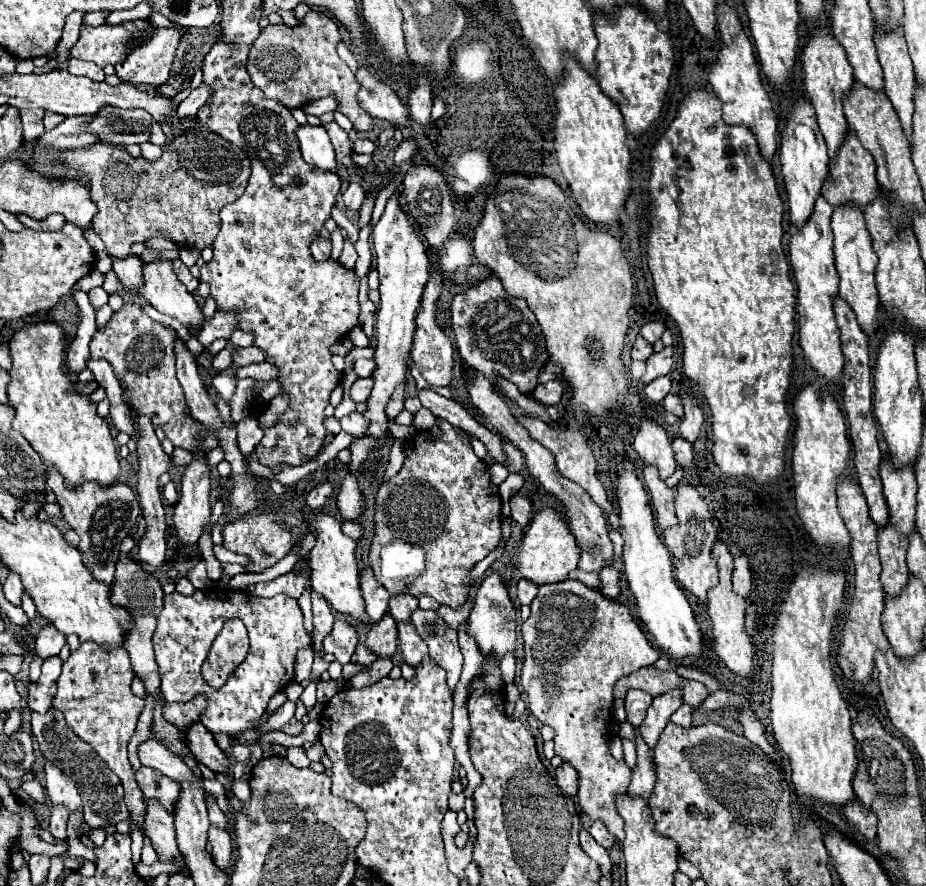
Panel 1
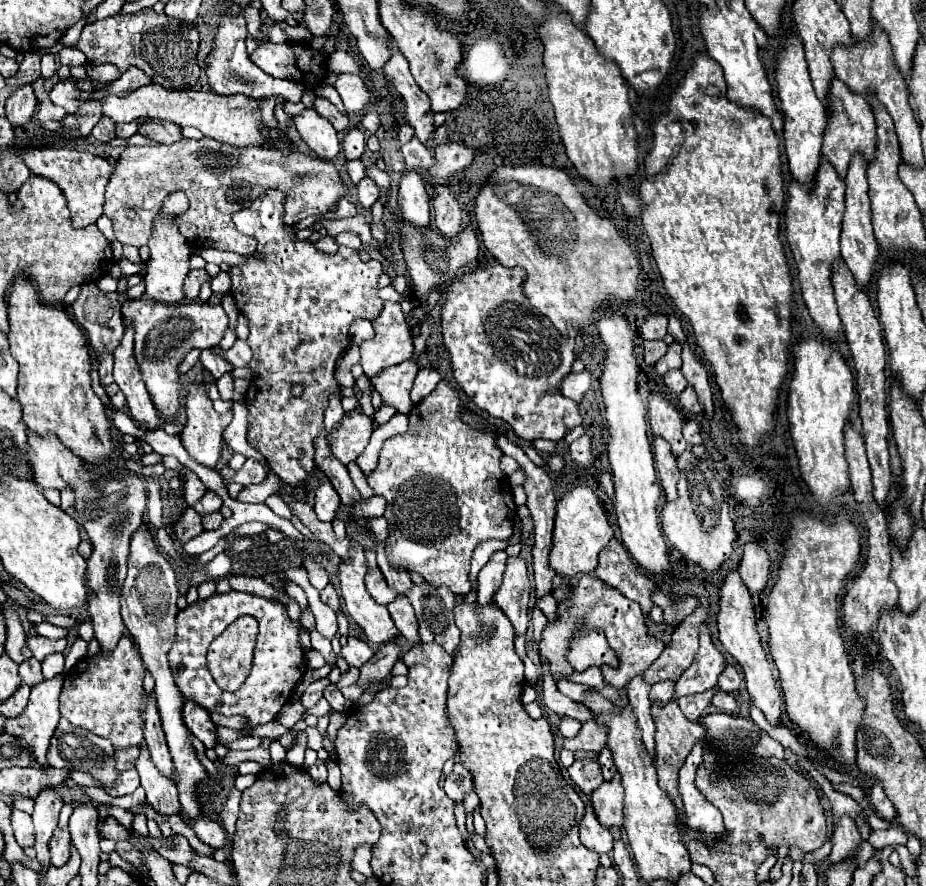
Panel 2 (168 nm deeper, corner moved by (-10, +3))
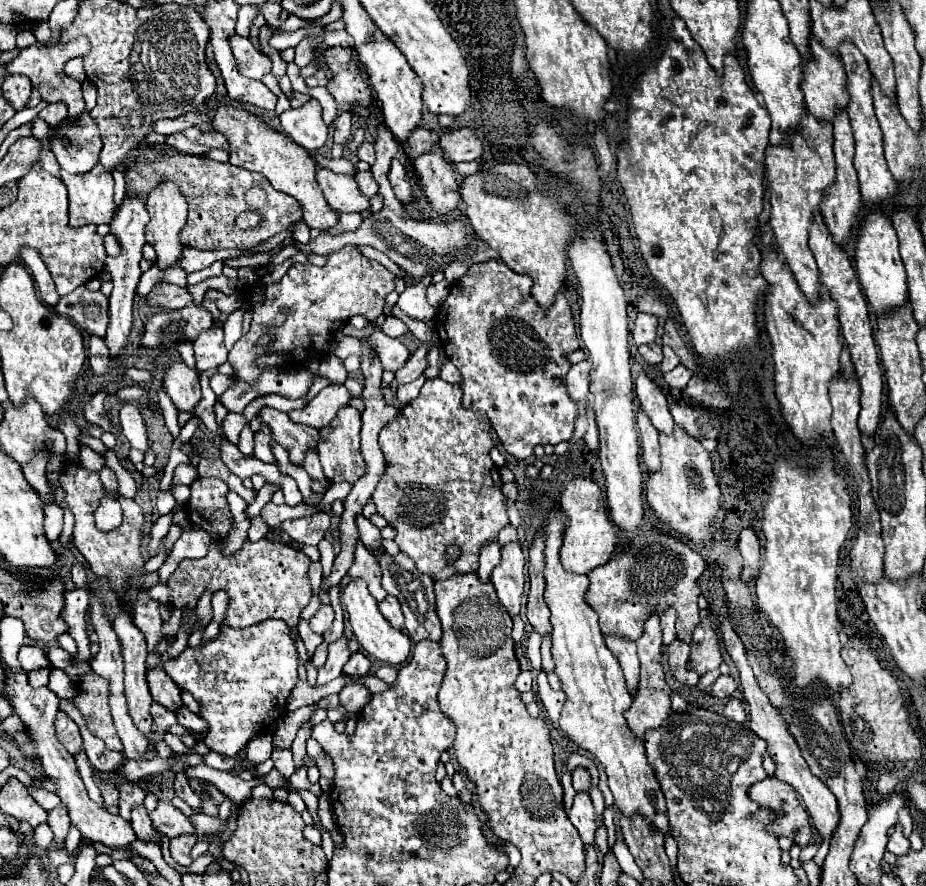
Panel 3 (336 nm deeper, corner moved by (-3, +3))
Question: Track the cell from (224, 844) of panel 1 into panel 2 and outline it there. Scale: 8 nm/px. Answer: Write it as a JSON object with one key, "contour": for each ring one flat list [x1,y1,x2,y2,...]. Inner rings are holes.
{"contour":[[202,818,198,824,194,824,192,830,196,832,196,836,204,844,208,844,212,848,224,848,226,846,226,830,222,828,220,822,214,822,210,818]]}

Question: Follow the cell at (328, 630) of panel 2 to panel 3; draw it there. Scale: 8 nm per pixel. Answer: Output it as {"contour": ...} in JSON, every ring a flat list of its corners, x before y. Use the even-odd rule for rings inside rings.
{"contour":[[321,604,317,614,309,620,309,626,313,632,323,634,325,630,331,628,331,624,333,624,333,608,331,608,331,604]]}

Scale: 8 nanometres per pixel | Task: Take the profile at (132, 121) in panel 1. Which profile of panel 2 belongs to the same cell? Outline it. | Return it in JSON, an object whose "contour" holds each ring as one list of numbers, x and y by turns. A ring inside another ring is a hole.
{"contour":[[138,118,138,122,140,122,138,134,144,134,158,144,174,144,182,140,180,128,176,124,170,124,166,120,154,120,154,118]]}

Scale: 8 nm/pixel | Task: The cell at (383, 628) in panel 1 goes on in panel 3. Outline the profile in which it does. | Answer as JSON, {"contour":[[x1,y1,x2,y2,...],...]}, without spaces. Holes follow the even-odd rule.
{"contour":[[353,682,339,692,339,702,347,712,361,712,369,702,371,694,361,682]]}

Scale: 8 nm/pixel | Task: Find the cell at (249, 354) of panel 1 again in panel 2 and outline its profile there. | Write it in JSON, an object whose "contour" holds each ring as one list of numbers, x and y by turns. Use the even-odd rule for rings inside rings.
{"contour":[[236,340,234,346,232,346,228,352,222,352,218,346,216,346,214,350,216,350,222,358,226,358,232,366,236,366,236,368,238,368,238,366,246,366,246,364,252,360,252,354,254,354,252,348,250,348,244,340]]}

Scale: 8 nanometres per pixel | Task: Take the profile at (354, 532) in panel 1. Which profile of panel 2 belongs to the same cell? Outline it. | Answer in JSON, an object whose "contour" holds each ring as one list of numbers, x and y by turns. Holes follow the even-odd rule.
{"contour":[[380,516,380,518,368,518,368,528,370,532,378,538,378,540,386,540,388,536,388,528,386,528,386,520]]}

